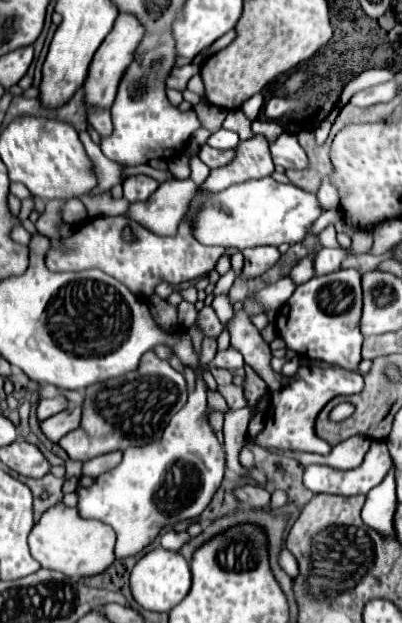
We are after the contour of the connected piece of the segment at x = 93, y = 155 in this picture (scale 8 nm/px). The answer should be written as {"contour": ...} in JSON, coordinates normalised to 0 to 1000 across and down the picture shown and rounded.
{"contour":[[[214,210],[199,213],[199,226],[204,226],[204,233],[209,233],[214,249],[219,249],[224,258],[229,258],[229,278],[239,281],[239,291],[244,291],[239,300],[234,300],[219,313],[224,313],[224,316],[254,313],[254,310],[274,307],[284,297],[299,294],[299,274],[303,274],[303,268],[289,265],[284,258],[264,255],[259,246],[249,242],[249,236],[224,223],[224,217],[219,217]]]}

